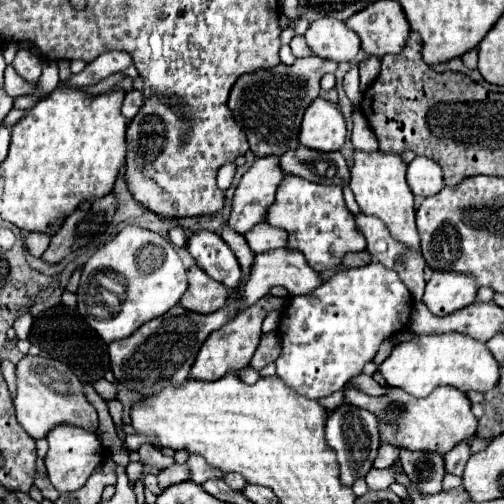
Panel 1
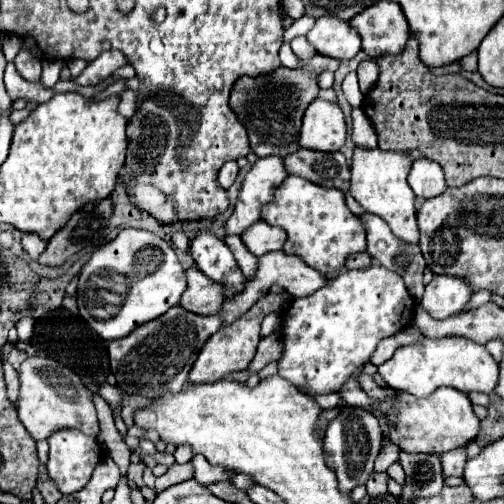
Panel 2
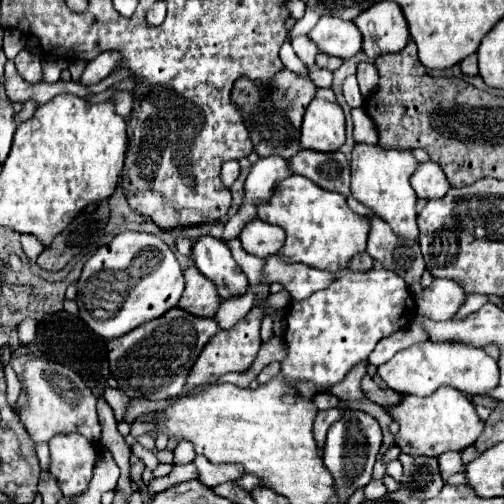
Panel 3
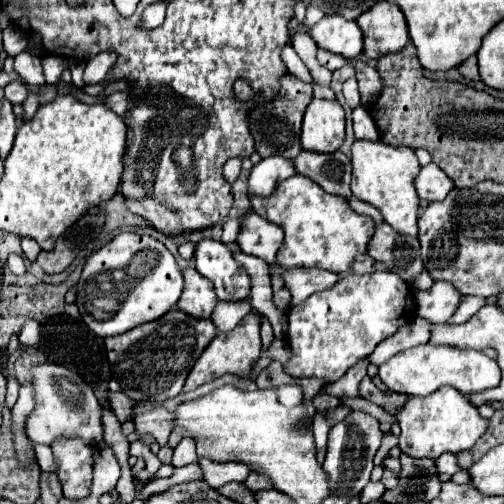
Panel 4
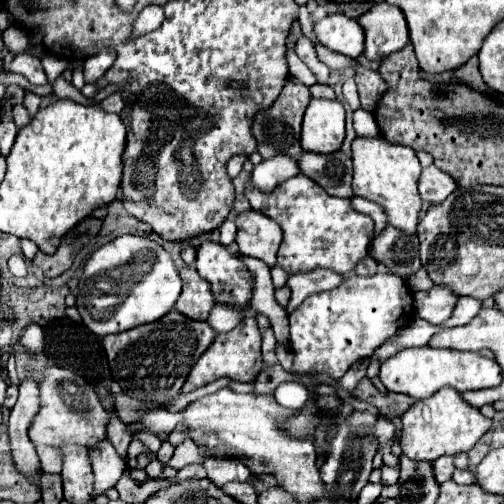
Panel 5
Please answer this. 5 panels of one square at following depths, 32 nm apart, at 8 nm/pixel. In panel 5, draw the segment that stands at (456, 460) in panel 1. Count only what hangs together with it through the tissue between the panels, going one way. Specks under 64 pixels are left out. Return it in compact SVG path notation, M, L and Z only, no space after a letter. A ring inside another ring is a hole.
M442 456L434 462L434 470L436 470L436 480L440 480L438 484L446 482L452 478L456 466L454 466L454 456Z

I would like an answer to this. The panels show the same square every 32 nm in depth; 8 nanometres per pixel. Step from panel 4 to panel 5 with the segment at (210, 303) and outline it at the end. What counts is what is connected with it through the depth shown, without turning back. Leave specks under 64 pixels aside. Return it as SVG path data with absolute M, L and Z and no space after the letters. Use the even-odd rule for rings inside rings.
M186 266L180 270L180 276L184 280L182 294L176 302L176 310L194 318L194 320L206 320L210 316L212 306L216 304L216 298L212 296L210 282L200 278L194 266Z

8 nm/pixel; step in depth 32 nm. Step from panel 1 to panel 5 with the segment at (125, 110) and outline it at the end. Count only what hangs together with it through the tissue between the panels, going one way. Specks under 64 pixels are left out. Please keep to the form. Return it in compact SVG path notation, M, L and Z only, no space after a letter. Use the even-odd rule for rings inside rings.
M114 92L114 94L110 94L108 98L104 98L104 100L100 102L100 106L102 106L104 110L108 110L108 112L120 114L120 112L124 110L124 98L122 98L120 92Z

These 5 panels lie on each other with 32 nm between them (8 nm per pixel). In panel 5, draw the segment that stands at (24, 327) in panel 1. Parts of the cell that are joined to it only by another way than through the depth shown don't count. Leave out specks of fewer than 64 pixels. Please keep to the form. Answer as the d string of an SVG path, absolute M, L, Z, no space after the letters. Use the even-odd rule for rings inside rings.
M30 322L22 336L20 336L20 344L30 352L30 354L36 354L36 352L42 352L44 348L44 332L42 328L36 324L36 322Z

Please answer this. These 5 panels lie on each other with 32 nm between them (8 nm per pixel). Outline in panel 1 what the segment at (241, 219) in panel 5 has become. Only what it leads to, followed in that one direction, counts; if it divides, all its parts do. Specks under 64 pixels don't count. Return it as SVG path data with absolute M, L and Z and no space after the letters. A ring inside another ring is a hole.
M260 222L256 224L252 230L248 230L244 234L248 246L252 248L252 252L266 252L272 248L282 248L288 242L288 232L270 226L268 222Z

